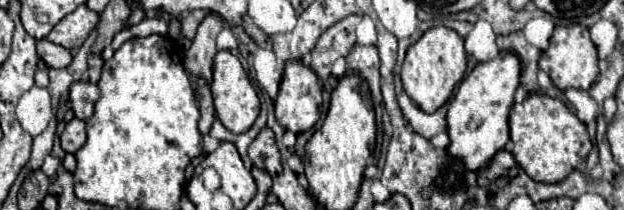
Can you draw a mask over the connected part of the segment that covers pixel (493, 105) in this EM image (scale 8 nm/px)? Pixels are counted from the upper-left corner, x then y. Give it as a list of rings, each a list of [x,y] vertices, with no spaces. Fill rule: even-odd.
[[[499,52],[497,58],[489,62],[479,62],[459,84],[447,110],[447,130],[449,130],[449,152],[461,156],[469,168],[485,168],[489,160],[507,144],[509,140],[509,110],[513,106],[513,96],[519,86],[519,58],[513,52]]]

